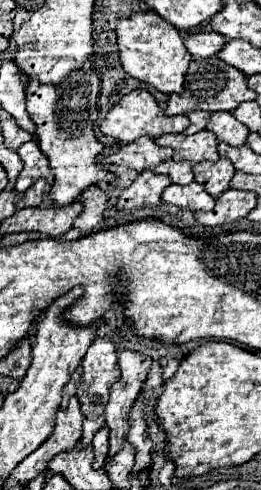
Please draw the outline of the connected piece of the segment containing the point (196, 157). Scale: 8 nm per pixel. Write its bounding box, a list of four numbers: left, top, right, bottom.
[156,130,218,164]

